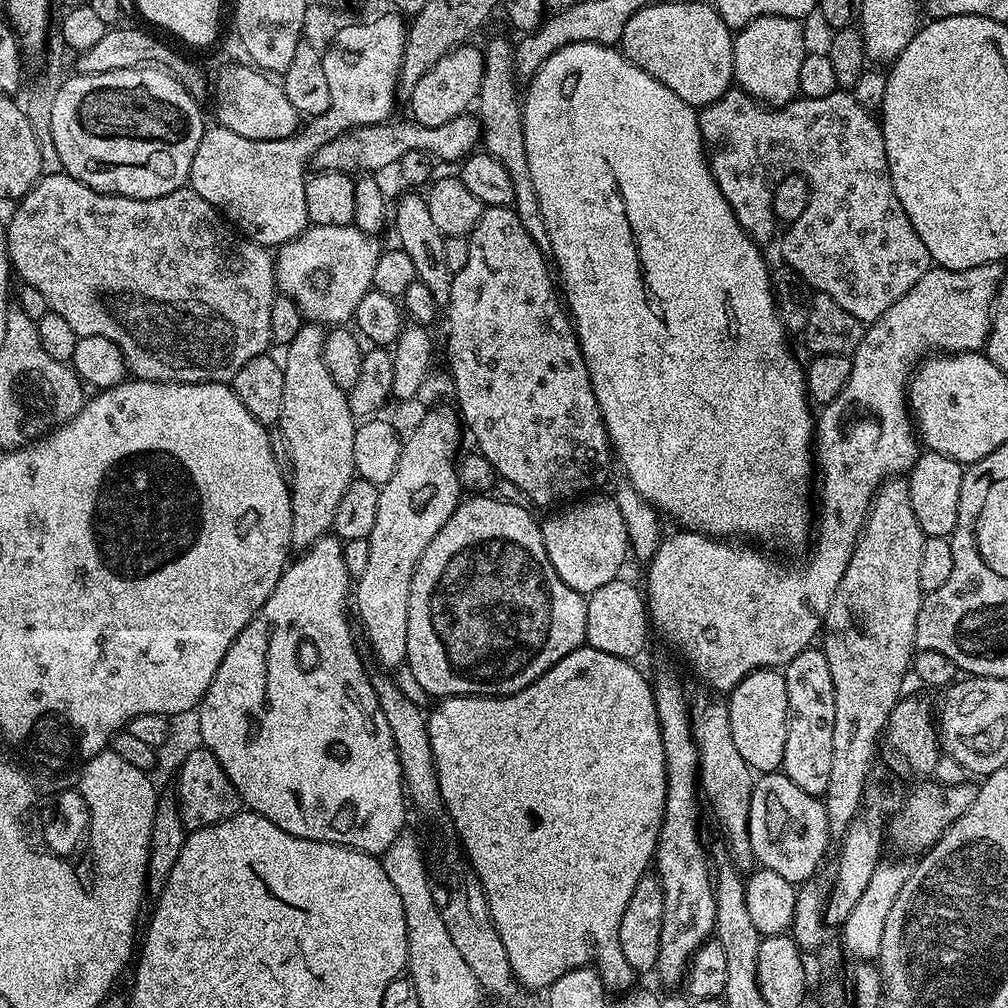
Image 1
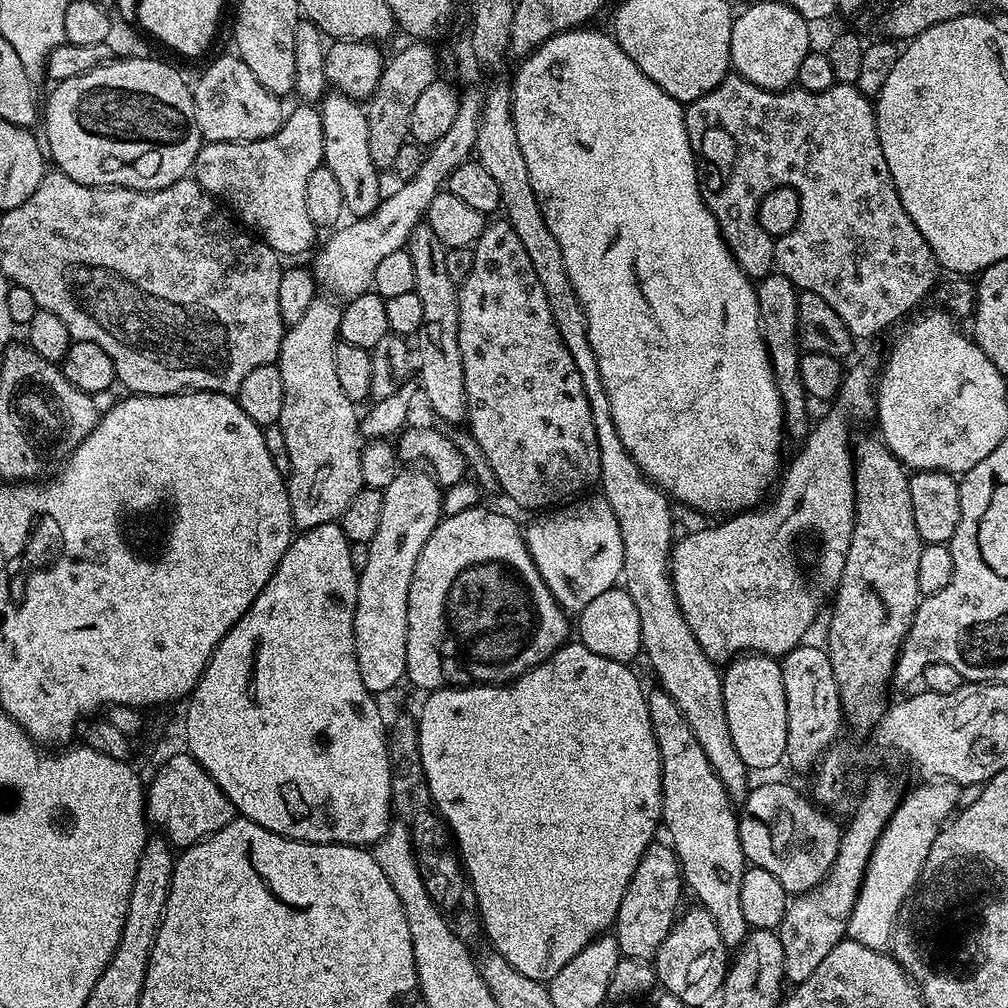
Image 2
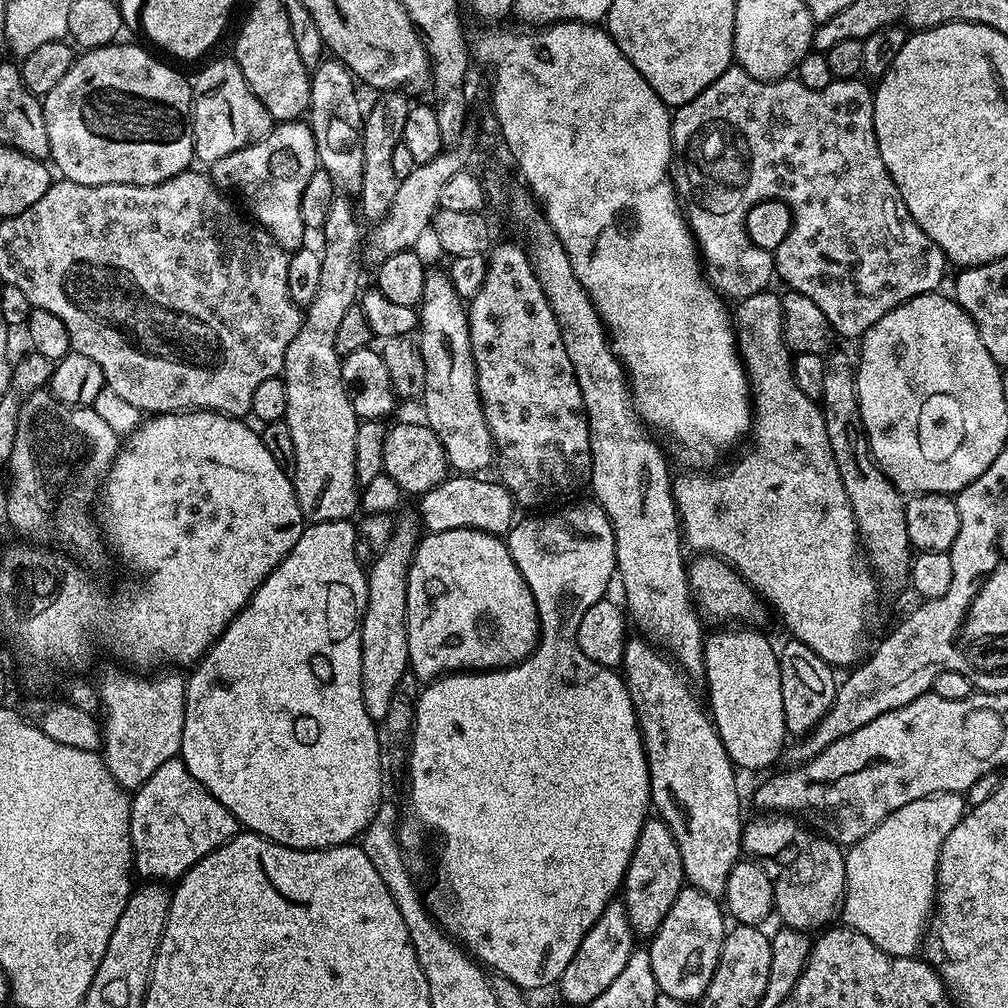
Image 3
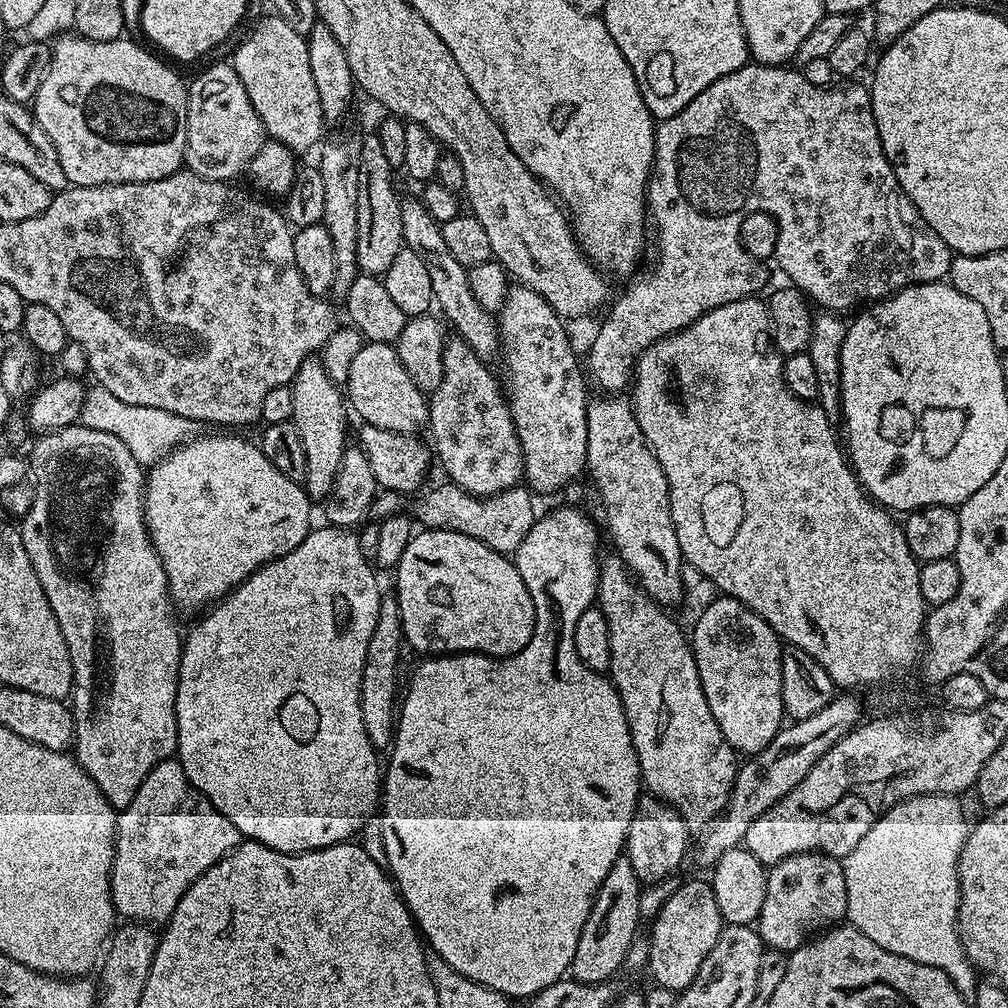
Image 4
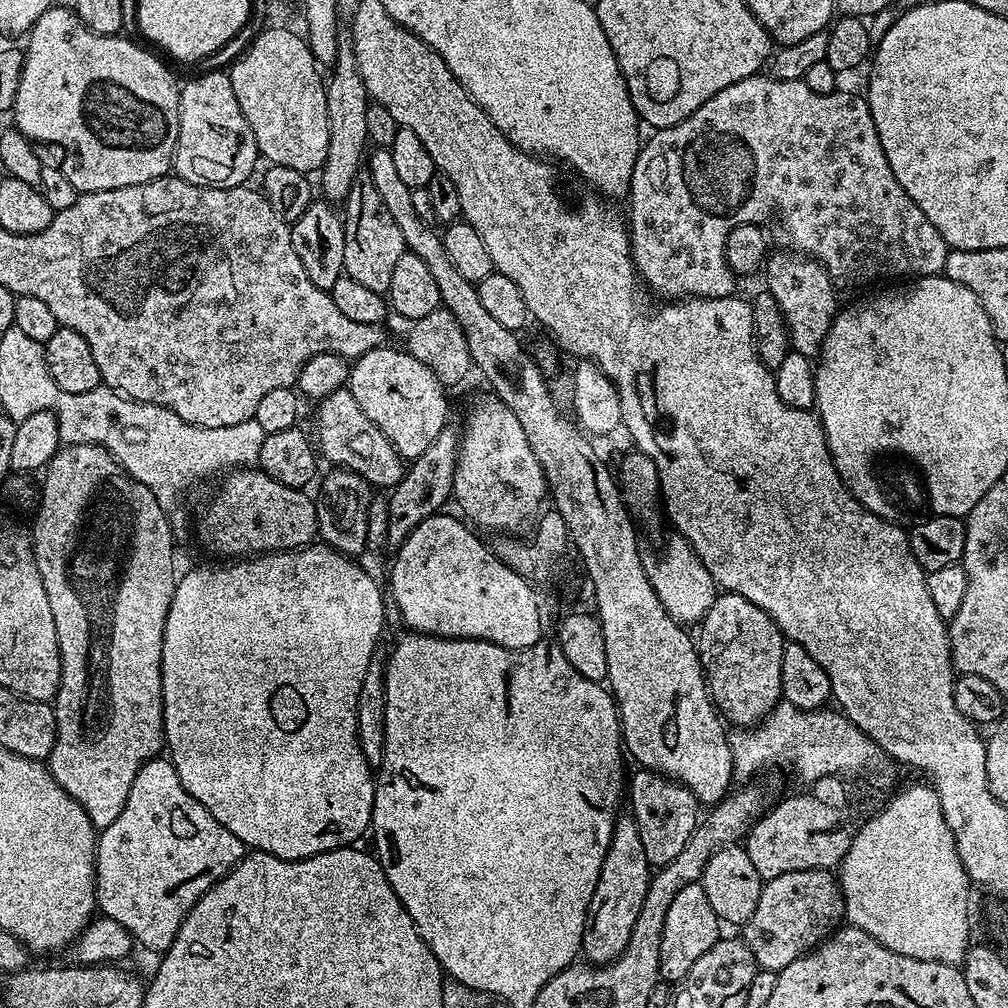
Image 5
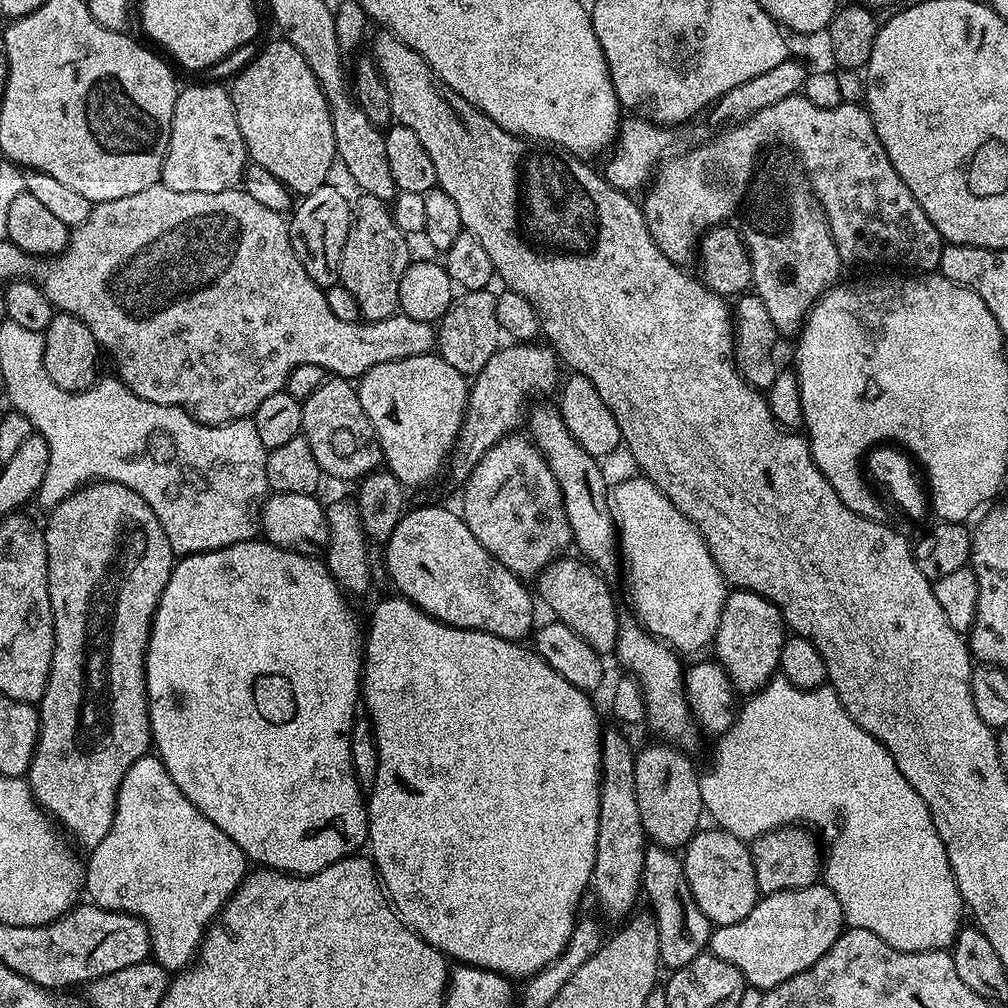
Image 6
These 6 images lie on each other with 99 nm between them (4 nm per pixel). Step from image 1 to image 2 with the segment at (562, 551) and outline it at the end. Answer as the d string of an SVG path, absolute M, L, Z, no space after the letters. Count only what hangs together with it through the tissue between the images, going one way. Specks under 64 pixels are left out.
M588 498L577 499L541 515L544 516L541 520L526 528L524 540L540 576L549 588L556 590L561 584L564 588L581 592L584 598L591 598L610 590L621 579L624 555L618 518L614 518L614 510L610 510L607 500L584 499Z

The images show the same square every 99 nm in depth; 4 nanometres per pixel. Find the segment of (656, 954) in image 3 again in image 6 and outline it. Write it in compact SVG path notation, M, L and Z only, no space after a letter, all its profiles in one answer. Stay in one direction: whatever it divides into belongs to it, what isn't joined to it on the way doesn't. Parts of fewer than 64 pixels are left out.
M649 843L644 850L644 875L642 877L642 888L646 893L646 900L650 905L650 911L656 917L658 926L658 950L660 951L660 962L665 969L675 970L694 962L709 947L714 931L712 921L698 910L698 902L694 902L694 894L690 890L688 880L684 876L683 859L673 849L663 848L660 844Z

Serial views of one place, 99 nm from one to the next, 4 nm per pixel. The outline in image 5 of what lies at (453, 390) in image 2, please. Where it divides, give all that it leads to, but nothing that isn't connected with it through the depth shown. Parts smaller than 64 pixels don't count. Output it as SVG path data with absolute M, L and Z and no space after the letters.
M495 398L478 401L469 410L468 421L462 424L460 453L454 470L452 500L464 511L463 519L477 529L516 534L531 522L548 495L544 471L538 458L534 458L534 450L530 450L522 425L514 418L514 410Z

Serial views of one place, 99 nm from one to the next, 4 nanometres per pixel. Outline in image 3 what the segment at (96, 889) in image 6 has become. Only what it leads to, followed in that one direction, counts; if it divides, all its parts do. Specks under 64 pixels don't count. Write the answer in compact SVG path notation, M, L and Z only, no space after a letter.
M179 758L162 762L141 788L135 789L131 801L132 867L137 877L144 876L140 878L148 882L179 880L206 854L218 850L238 834L234 814L186 770Z

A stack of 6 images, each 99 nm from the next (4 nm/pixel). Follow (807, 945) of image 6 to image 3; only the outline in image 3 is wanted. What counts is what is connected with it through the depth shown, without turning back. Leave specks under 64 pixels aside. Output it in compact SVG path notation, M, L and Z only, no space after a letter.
M791 815L761 816L764 816L761 820L752 820L749 824L747 821L743 825L742 848L749 857L763 864L772 879L774 912L777 917L780 915L779 923L802 933L807 933L808 928L820 930L831 925L844 899L845 849Z

